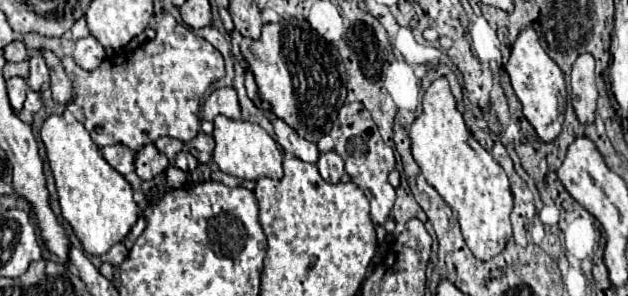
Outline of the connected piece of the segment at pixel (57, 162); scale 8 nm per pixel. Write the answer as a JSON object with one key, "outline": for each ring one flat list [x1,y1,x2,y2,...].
{"outline":[[51,115,41,127,41,139,55,177,63,219,73,227,75,237,87,253,107,253,115,243,123,241,139,219,139,207,133,201,131,185,101,157,99,147,79,121,67,121,63,115]]}

